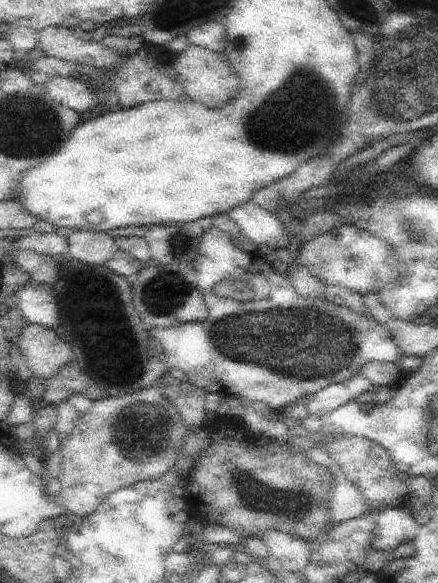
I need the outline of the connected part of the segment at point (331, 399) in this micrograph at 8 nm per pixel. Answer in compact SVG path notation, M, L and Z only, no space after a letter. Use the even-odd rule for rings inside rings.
M363 374L352 376L346 382L328 385L318 391L310 399L305 400L309 415L316 415L321 419L333 410L357 399L361 393L372 390L374 385Z

